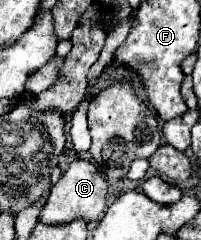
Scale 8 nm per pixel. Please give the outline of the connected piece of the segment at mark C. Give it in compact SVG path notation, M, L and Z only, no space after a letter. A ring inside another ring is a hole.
M75 158L65 170L63 178L53 186L47 204L39 214L39 220L43 224L65 224L75 218L85 218L87 222L93 222L101 218L101 214L105 212L107 192L109 192L109 182L105 180L103 172L97 170L97 164L85 158Z

